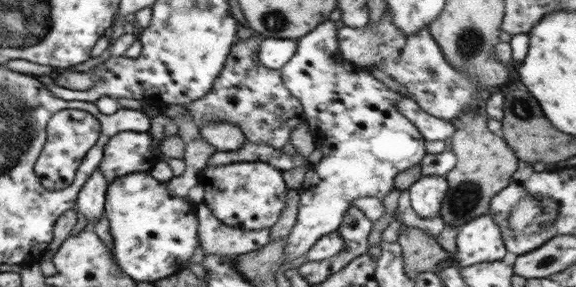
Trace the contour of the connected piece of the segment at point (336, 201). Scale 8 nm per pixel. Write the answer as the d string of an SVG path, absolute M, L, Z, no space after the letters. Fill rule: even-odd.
M328 20L321 22L318 26L315 26L311 32L308 32L308 35L302 36L297 40L294 54L289 58L289 61L278 70L285 88L288 89L288 92L294 98L299 100L301 109L306 117L305 123L309 129L309 134L312 136L315 146L322 153L322 157L319 162L308 165L307 171L301 181L301 185L298 188L299 193L296 218L292 228L290 229L290 233L286 236L286 248L284 248L283 264L290 263L290 261L295 258L304 255L312 247L312 245L314 245L314 242L318 241L318 238L329 234L330 232L336 231L337 226L343 218L344 212L346 212L347 208L351 206L351 200L358 197L382 199L386 193L394 189L392 185L392 179L394 176L396 176L399 172L402 172L402 170L406 170L406 168L410 168L410 166L418 164L426 153L424 150L425 140L421 137L418 129L407 118L404 118L404 115L395 107L395 102L403 96L399 92L390 90L390 88L388 88L384 83L377 81L370 73L366 72L366 70L362 70L359 67L352 65L351 62L342 59L339 56L336 30L337 28L334 26L334 23Z

